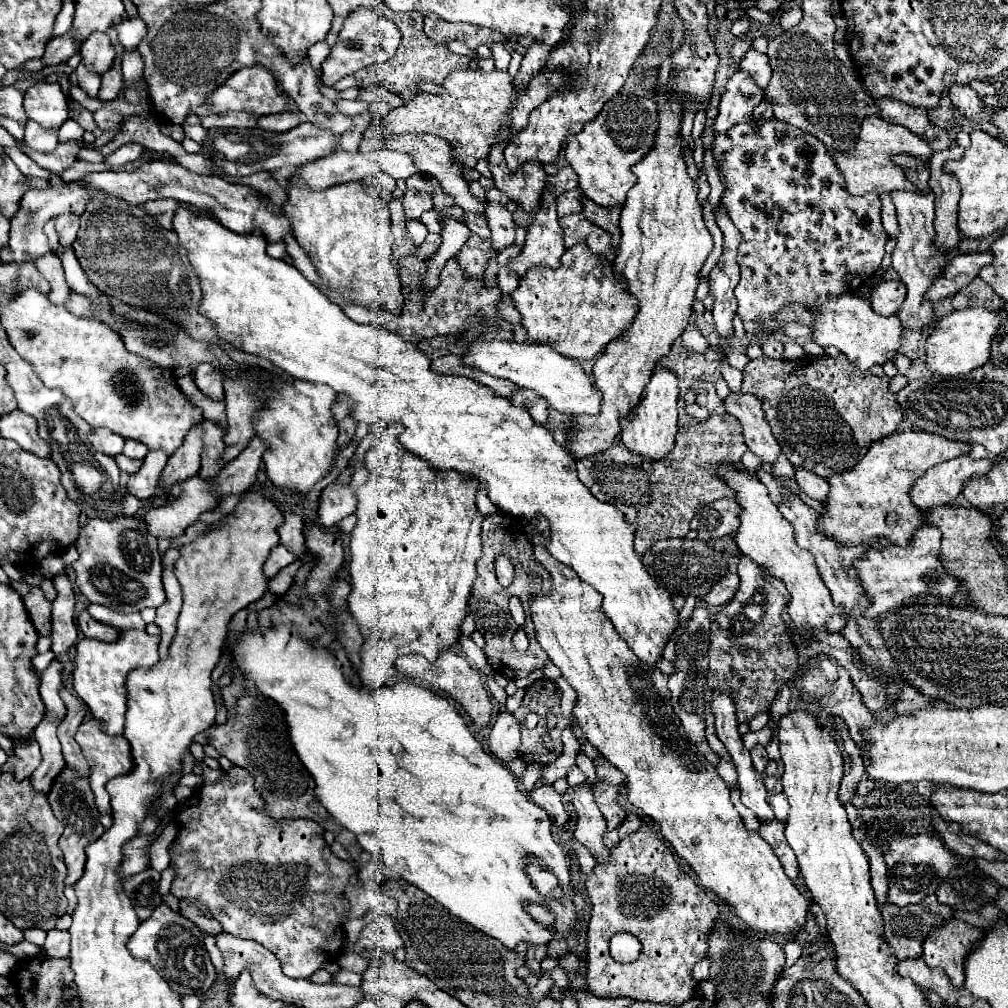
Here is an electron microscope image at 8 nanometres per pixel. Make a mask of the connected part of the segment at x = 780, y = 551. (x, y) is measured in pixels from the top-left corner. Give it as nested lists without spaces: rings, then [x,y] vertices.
[[[721,465],[719,475],[737,491],[737,503],[743,507],[741,513],[741,525],[735,533],[735,541],[743,553],[753,557],[757,563],[763,563],[769,567],[769,573],[773,577],[779,577],[785,581],[787,591],[791,593],[791,603],[787,607],[787,613],[795,627],[799,627],[799,635],[805,641],[813,639],[813,631],[821,629],[825,631],[827,619],[837,613],[837,607],[831,601],[831,593],[821,581],[813,555],[807,549],[801,549],[793,539],[793,527],[783,519],[777,505],[769,499],[765,485],[749,475],[747,471],[733,471],[729,465]]]

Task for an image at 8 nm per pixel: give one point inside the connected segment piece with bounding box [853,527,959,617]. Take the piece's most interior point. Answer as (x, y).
(890, 575)

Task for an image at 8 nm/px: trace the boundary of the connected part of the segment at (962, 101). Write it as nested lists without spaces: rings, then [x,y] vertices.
[[[953,85],[953,87],[949,89],[949,97],[951,97],[953,105],[959,107],[967,119],[977,117],[977,115],[983,113],[983,109],[985,109],[981,97],[977,95],[977,91],[971,89],[969,85]]]

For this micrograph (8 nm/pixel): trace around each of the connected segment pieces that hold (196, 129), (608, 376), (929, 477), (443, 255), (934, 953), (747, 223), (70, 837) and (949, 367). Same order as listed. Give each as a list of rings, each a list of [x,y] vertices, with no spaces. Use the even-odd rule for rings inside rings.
[[[193,113],[185,119],[183,129],[185,129],[185,135],[187,135],[189,139],[197,141],[197,143],[203,143],[203,141],[205,141],[205,137],[207,137],[207,129],[201,125],[199,117],[197,117],[197,115],[193,115]]]
[[[667,101],[665,105],[659,105],[659,129],[657,129],[657,141],[651,153],[643,157],[637,165],[633,165],[633,173],[637,175],[637,183],[629,189],[627,201],[621,211],[619,227],[621,227],[621,247],[619,255],[615,259],[615,271],[619,273],[619,279],[625,279],[629,285],[629,293],[639,299],[639,311],[631,323],[631,327],[621,335],[621,339],[615,339],[615,343],[609,343],[605,353],[595,361],[593,375],[595,375],[595,387],[603,393],[603,405],[601,415],[581,415],[571,419],[571,427],[575,429],[575,439],[571,443],[571,455],[575,459],[579,457],[593,457],[599,451],[605,451],[611,441],[621,433],[619,417],[625,417],[637,403],[639,397],[649,383],[651,371],[655,369],[655,363],[669,353],[671,343],[685,331],[691,315],[691,305],[695,299],[695,289],[699,285],[697,271],[703,267],[707,255],[713,249],[713,237],[707,231],[703,217],[701,217],[701,205],[697,201],[697,189],[693,187],[691,177],[685,169],[685,159],[679,145],[679,105]]]
[[[969,455],[939,463],[931,467],[921,479],[917,479],[919,483],[915,483],[911,489],[911,501],[921,509],[951,505],[957,499],[957,495],[961,495],[963,485],[969,479],[973,479],[975,475],[987,475],[987,471],[991,471],[993,467],[995,461],[975,461]]]
[[[443,215],[441,217],[441,227],[443,227],[443,243],[439,247],[439,251],[435,253],[435,259],[431,263],[431,271],[429,271],[429,277],[427,277],[427,287],[431,289],[433,285],[437,285],[437,277],[439,277],[439,267],[443,265],[443,261],[447,261],[449,257],[457,255],[459,249],[467,243],[467,239],[471,237],[471,231],[465,223],[461,221],[455,221],[453,217],[449,215]]]
[[[951,919],[927,935],[923,941],[921,959],[929,967],[941,967],[955,987],[963,987],[963,961],[981,935],[983,929]]]
[[[751,115],[747,121],[749,123],[739,123],[731,127],[731,131],[713,137],[715,171],[725,183],[721,203],[743,235],[737,253],[737,263],[741,267],[741,279],[735,287],[735,297],[739,301],[737,315],[741,321],[761,321],[773,333],[781,333],[783,323],[779,323],[775,315],[785,305],[823,305],[843,293],[853,293],[863,285],[871,285],[885,257],[889,235],[881,223],[879,195],[847,195],[843,175],[839,175],[839,167],[835,167],[829,149],[819,139],[775,117],[765,119]]]
[[[65,765],[63,771],[55,777],[55,781],[51,785],[51,791],[47,793],[47,799],[53,807],[55,817],[65,825],[65,831],[59,837],[59,847],[65,855],[65,865],[67,865],[67,871],[69,871],[67,885],[73,885],[83,875],[83,869],[85,869],[85,847],[89,843],[93,843],[95,839],[99,839],[105,831],[101,821],[99,821],[101,813],[95,805],[93,791],[89,787],[89,777],[81,777],[79,771],[69,767],[69,765]]]
[[[965,309],[953,311],[951,315],[943,317],[931,337],[927,339],[927,369],[945,377],[971,373],[973,369],[983,367],[991,357],[991,343],[1007,321],[1007,315],[1001,311],[989,309]]]

